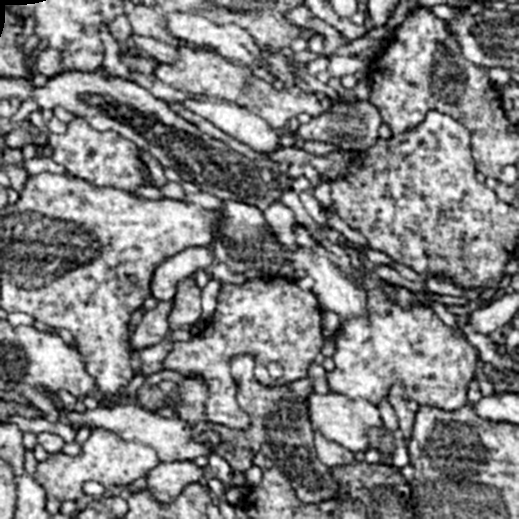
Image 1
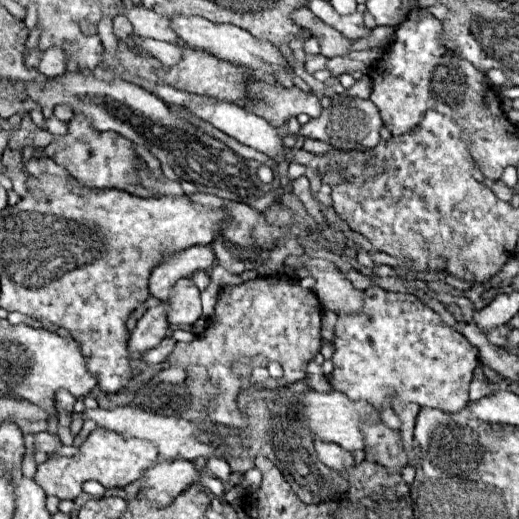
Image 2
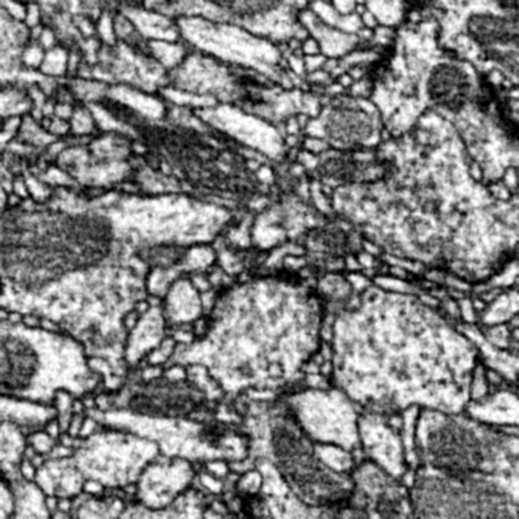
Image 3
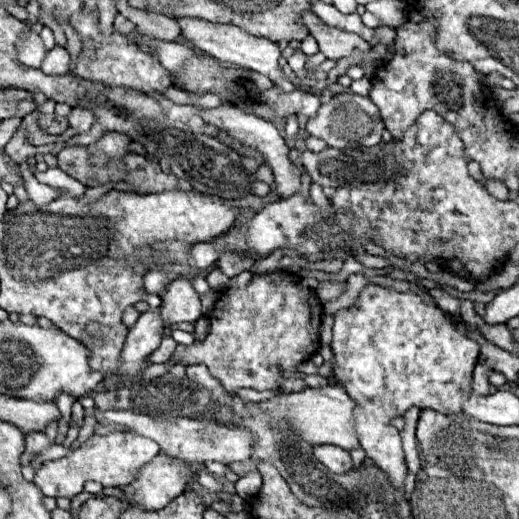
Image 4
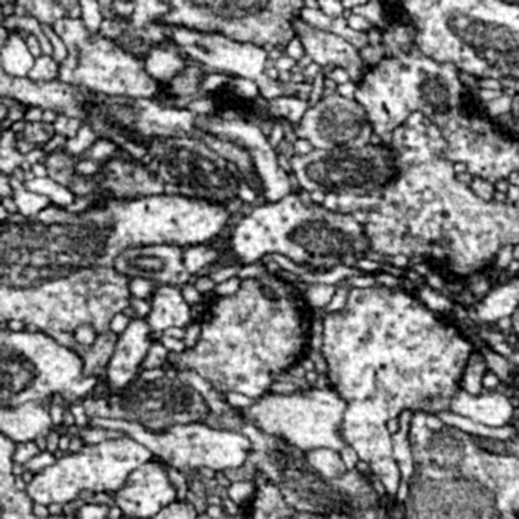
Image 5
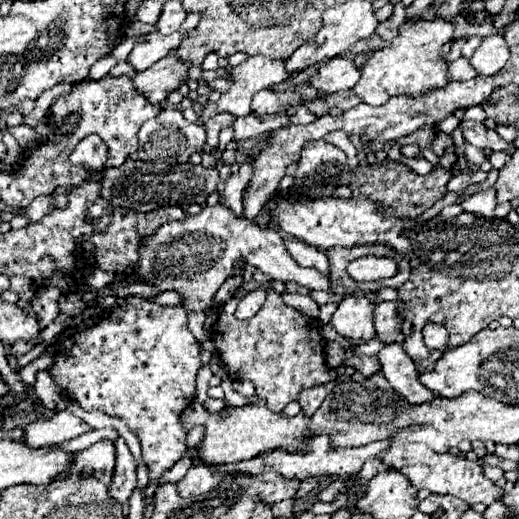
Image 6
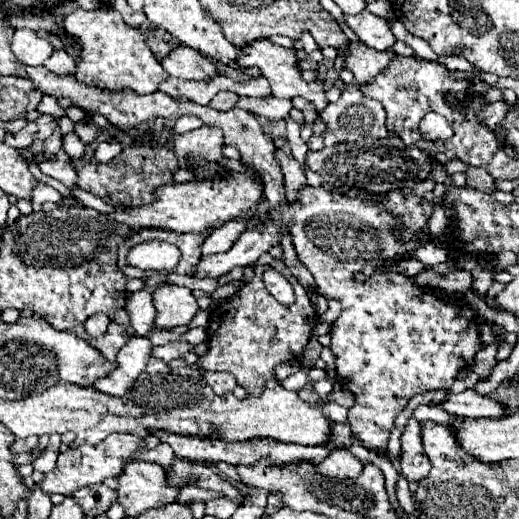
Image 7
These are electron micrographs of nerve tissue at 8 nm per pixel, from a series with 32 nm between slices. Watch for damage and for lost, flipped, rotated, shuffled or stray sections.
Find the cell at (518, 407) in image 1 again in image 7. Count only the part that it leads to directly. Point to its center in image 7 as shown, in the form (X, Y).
(471, 404)

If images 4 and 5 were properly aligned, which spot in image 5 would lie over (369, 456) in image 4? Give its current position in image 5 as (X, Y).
(361, 459)

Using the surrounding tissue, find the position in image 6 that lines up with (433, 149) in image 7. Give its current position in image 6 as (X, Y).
(91, 172)

